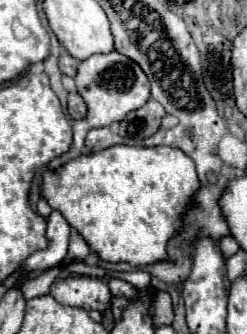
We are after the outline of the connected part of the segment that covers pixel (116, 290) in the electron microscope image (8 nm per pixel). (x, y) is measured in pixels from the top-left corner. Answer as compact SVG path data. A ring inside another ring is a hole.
M111 278L109 280L109 290L113 296L125 296L125 298L135 298L137 296L137 288L133 288L129 282L119 280L119 278Z

